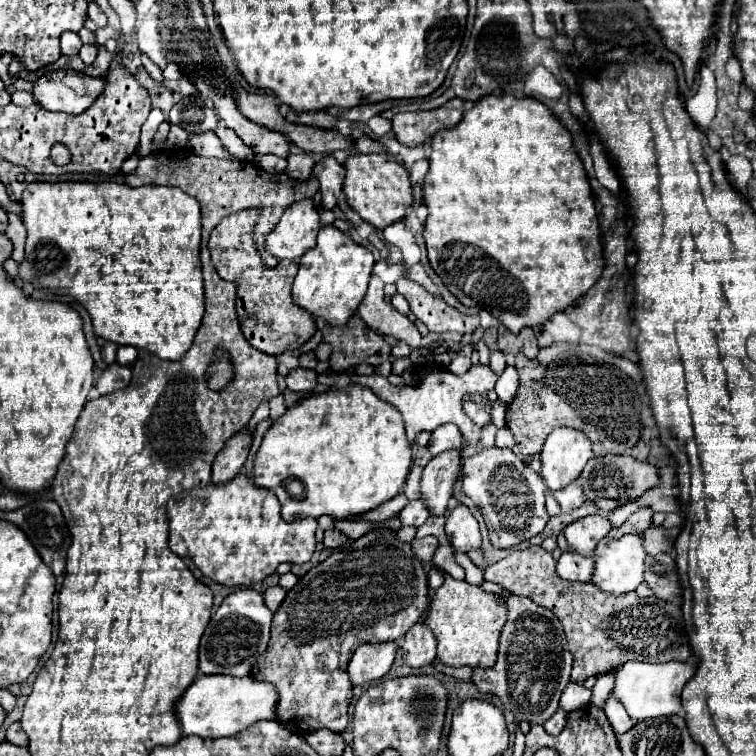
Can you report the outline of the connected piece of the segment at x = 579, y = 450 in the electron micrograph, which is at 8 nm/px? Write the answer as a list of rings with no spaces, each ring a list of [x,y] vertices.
[[[568,427],[554,429],[546,437],[540,453],[540,475],[546,481],[546,489],[558,491],[576,481],[590,457],[592,443],[584,433]]]

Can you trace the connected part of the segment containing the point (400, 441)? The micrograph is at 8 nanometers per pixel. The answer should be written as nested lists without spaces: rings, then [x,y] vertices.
[[[348,385],[344,389],[338,389],[338,391],[326,391],[322,395],[312,395],[312,397],[306,397],[304,401],[300,401],[296,407],[292,409],[286,409],[286,413],[276,419],[272,423],[272,427],[266,431],[264,439],[262,439],[262,445],[256,453],[256,459],[254,459],[254,483],[258,487],[264,487],[264,489],[270,489],[276,493],[280,505],[282,505],[282,519],[286,521],[294,521],[294,519],[302,519],[302,517],[322,517],[322,515],[328,515],[332,519],[350,519],[350,517],[360,517],[376,507],[380,507],[384,501],[390,501],[394,499],[402,485],[406,483],[406,477],[410,473],[410,467],[412,467],[412,447],[406,439],[406,431],[404,431],[404,419],[400,415],[400,411],[378,399],[368,387],[362,387],[362,385]]]

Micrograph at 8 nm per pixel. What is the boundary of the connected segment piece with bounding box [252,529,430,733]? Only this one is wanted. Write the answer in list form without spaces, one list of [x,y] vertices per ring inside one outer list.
[[[376,529],[376,531],[370,531],[366,533],[364,537],[360,537],[358,541],[352,541],[350,543],[350,551],[336,551],[332,553],[326,561],[322,561],[320,565],[316,565],[314,569],[310,569],[294,589],[288,591],[282,607],[278,609],[278,613],[274,613],[274,621],[272,621],[272,635],[270,635],[270,643],[266,647],[266,653],[262,653],[262,657],[258,657],[258,661],[254,663],[254,669],[252,669],[252,675],[254,679],[258,681],[268,681],[268,683],[274,683],[278,687],[278,693],[280,693],[280,701],[278,701],[278,721],[282,725],[286,725],[288,729],[294,729],[296,733],[300,731],[312,731],[312,729],[330,729],[330,731],[336,731],[336,733],[342,733],[348,725],[348,705],[354,697],[352,693],[352,683],[350,683],[350,677],[348,677],[348,663],[354,655],[354,651],[362,645],[362,643],[378,643],[378,641],[398,641],[404,637],[404,633],[414,625],[418,623],[418,619],[422,617],[422,613],[426,611],[426,607],[430,605],[430,593],[428,593],[428,577],[426,577],[426,571],[424,571],[424,565],[422,561],[414,555],[410,543],[404,543],[396,537],[394,531],[390,529]]]

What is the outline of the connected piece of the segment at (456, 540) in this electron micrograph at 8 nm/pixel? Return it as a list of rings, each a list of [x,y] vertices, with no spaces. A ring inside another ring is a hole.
[[[458,505],[446,521],[446,537],[452,543],[452,547],[456,551],[470,551],[470,549],[480,549],[480,529],[478,529],[478,521],[474,519],[474,515],[470,513],[468,507]]]

